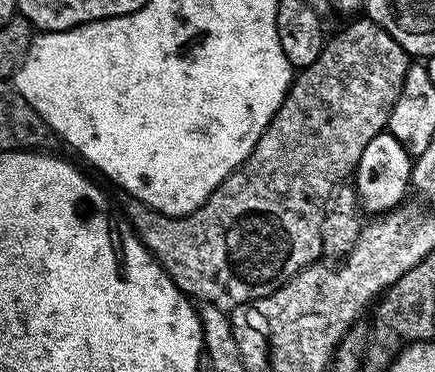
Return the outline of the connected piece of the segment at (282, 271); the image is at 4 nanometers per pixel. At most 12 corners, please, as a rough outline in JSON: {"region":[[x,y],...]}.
{"region":[[366,16],[191,214],[122,213],[232,312],[324,257],[413,64]]}

